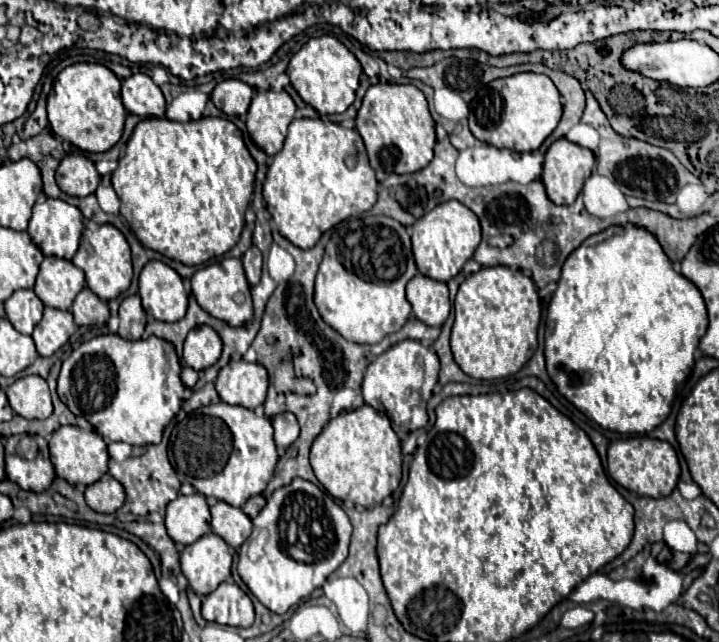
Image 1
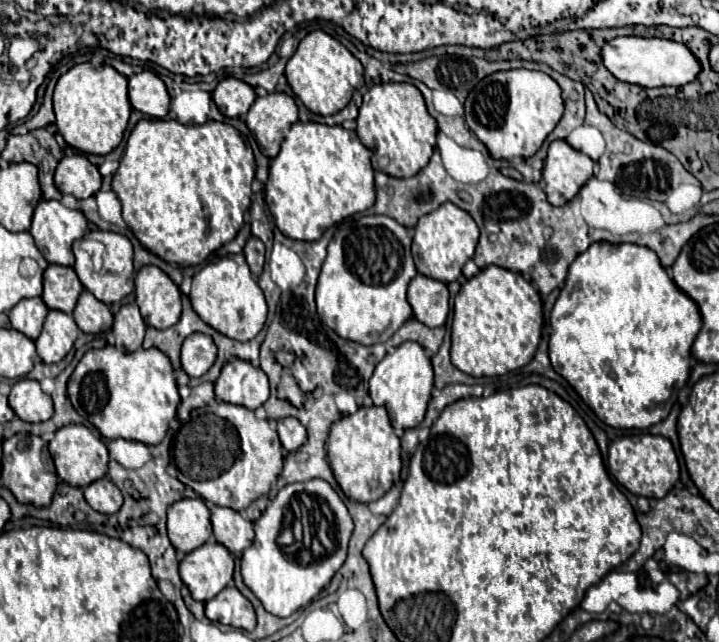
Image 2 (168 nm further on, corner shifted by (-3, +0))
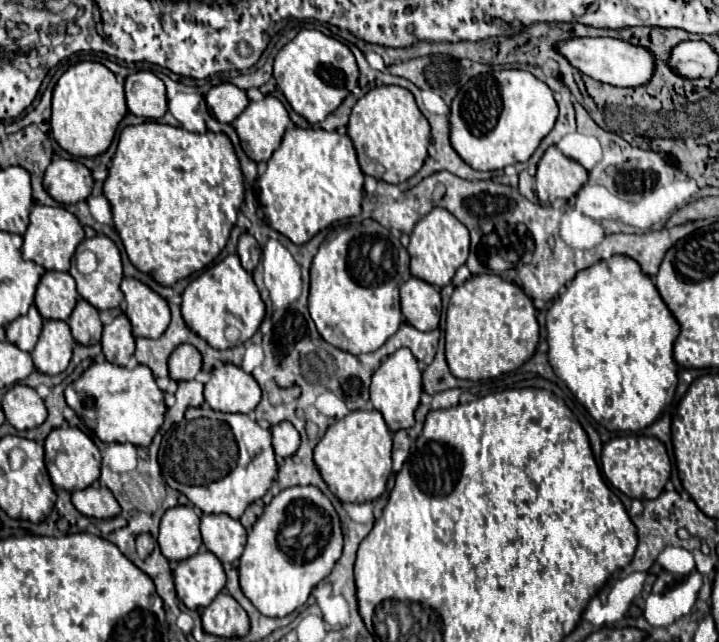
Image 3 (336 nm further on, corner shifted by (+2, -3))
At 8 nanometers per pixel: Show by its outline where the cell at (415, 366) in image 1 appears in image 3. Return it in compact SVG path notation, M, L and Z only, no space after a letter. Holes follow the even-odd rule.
M400 348L392 356L388 356L386 362L382 362L372 376L370 402L384 416L384 422L390 428L390 432L414 426L414 410L420 404L420 394L422 394L422 374L416 358L408 348Z

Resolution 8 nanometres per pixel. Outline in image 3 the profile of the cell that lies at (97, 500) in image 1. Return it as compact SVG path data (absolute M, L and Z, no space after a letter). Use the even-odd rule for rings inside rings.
M92 484L84 490L74 490L72 492L72 504L76 510L88 518L100 518L108 520L118 516L120 504L116 502L114 494L102 486L102 484Z

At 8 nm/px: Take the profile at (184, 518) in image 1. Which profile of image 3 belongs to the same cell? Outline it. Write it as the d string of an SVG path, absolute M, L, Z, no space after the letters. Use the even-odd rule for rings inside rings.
M174 506L160 520L158 546L168 560L186 560L202 546L200 516L190 506Z

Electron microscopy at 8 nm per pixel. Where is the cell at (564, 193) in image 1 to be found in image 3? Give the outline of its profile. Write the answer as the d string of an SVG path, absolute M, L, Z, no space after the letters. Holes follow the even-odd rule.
M550 146L538 162L536 194L542 204L554 202L556 198L568 200L586 184L586 180L588 172L578 162L566 158L556 146Z

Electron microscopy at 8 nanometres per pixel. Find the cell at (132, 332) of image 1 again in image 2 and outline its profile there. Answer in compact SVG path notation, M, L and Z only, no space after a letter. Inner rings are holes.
M127 303L123 305L117 315L115 315L115 323L113 323L113 333L115 333L115 345L121 351L135 351L141 347L143 337L145 337L145 321L139 313L137 303Z

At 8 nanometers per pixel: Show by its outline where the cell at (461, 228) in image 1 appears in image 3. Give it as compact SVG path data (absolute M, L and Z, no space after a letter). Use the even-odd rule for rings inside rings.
M432 208L422 220L416 222L414 232L410 234L410 272L412 276L426 280L432 286L446 286L452 282L454 272L468 260L470 250L470 234L462 222L458 222L444 208Z

